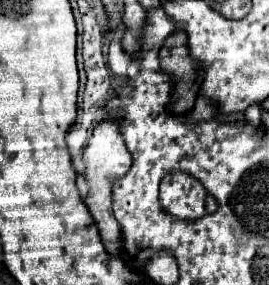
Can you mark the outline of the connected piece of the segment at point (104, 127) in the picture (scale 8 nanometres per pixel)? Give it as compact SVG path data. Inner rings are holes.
M104 120L100 122L96 128L94 128L94 134L84 150L84 176L86 176L86 182L88 182L88 198L84 200L98 230L100 230L100 236L102 236L102 242L106 246L106 252L116 256L120 252L118 248L118 240L120 240L120 226L116 222L116 218L112 216L112 182L126 174L132 166L132 158L130 158L130 152L126 150L126 144L122 142L122 134L118 130L118 124L114 120Z

